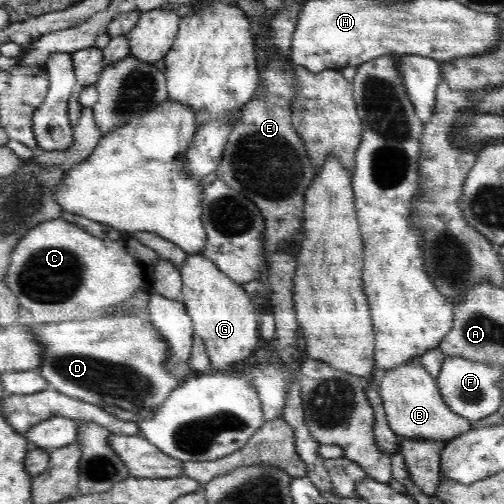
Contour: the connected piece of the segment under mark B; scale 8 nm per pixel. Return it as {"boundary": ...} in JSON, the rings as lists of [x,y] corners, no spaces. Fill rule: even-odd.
{"boundary":[[[416,358],[410,360],[408,364],[384,371],[384,378],[380,380],[377,390],[380,393],[390,428],[399,437],[416,440],[425,438],[447,443],[471,429],[472,422],[464,416],[457,415],[446,405],[437,381]]]}

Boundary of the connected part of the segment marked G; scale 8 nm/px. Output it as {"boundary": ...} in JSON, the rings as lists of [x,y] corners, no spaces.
{"boundary":[[[200,252],[189,254],[181,266],[182,290],[181,300],[186,305],[186,310],[194,326],[194,334],[198,335],[205,344],[208,359],[210,359],[209,371],[227,371],[232,367],[243,364],[246,358],[252,356],[260,344],[259,333],[260,319],[256,313],[256,307],[252,299],[242,285],[226,276],[224,272]]]}

